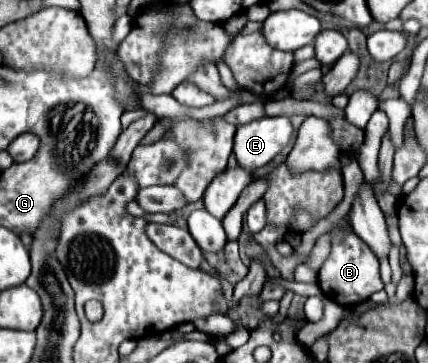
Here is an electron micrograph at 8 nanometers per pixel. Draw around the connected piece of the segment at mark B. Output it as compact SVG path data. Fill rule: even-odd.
M341 222L337 228L331 230L333 238L331 238L331 254L329 258L323 262L321 272L319 272L319 286L325 292L333 292L331 300L335 300L337 304L345 306L345 308L353 308L365 300L369 300L369 296L377 290L383 288L381 278L379 278L379 260L377 256L373 256L373 252L369 250L369 246L365 242L361 242L359 236L355 236L353 232L345 232L345 222Z

